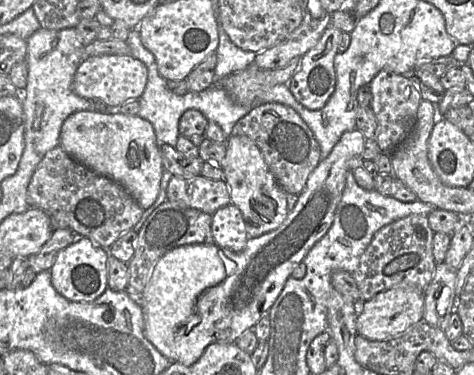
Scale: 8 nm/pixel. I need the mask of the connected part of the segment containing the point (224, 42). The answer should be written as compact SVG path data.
M218 19L219 44L216 50L217 64L215 68L215 80L242 71L253 65L257 53L245 51L236 46L224 31Z

